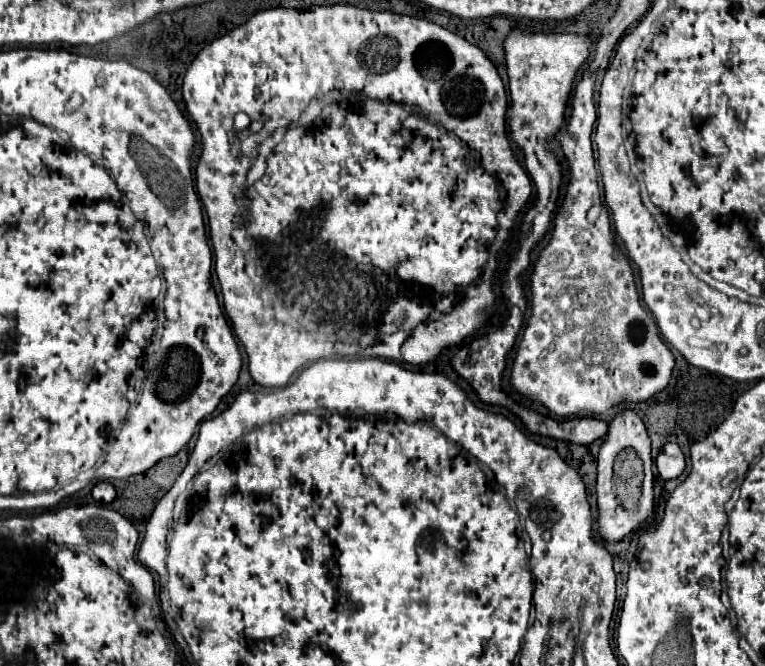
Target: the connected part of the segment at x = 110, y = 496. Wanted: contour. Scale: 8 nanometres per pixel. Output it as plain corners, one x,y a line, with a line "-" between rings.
101,481
101,483
97,483
95,487
93,487
93,499
95,501
99,501
99,503
111,503
113,499
115,499
115,489
113,489
113,485
111,483
105,483
105,481

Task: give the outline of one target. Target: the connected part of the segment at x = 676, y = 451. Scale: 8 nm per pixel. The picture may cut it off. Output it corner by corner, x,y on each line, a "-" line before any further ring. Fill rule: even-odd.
667,443
657,457
657,471
661,479
677,479
685,469
685,457
677,443

